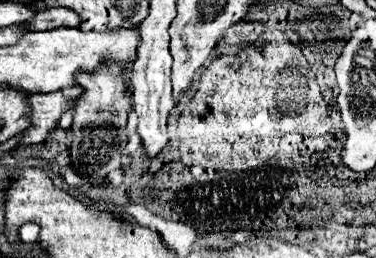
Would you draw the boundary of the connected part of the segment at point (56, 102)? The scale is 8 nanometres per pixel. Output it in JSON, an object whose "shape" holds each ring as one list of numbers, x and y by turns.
{"shape":[[49,92,49,94,31,94,31,120,33,124,23,132,21,146,41,144,45,142,57,128,61,114,71,108,71,98,63,92]]}

